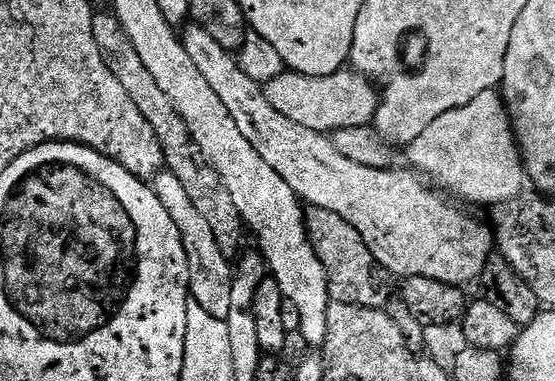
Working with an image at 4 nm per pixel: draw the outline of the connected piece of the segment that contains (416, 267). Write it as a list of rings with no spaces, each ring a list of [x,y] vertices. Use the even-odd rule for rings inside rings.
[[[186,26],[183,42],[191,61],[195,61],[199,73],[215,89],[219,101],[223,101],[235,125],[239,125],[239,133],[251,141],[255,153],[291,185],[298,199],[339,213],[339,217],[355,225],[359,237],[363,237],[367,249],[371,249],[386,272],[394,271],[397,277],[431,277],[454,285],[466,285],[480,276],[494,250],[495,239],[471,216],[464,215],[443,196],[428,191],[411,172],[355,165],[355,161],[347,161],[335,149],[328,134],[295,125],[295,121],[271,109],[264,86],[251,81],[237,64],[236,54],[223,49],[207,29]]]

